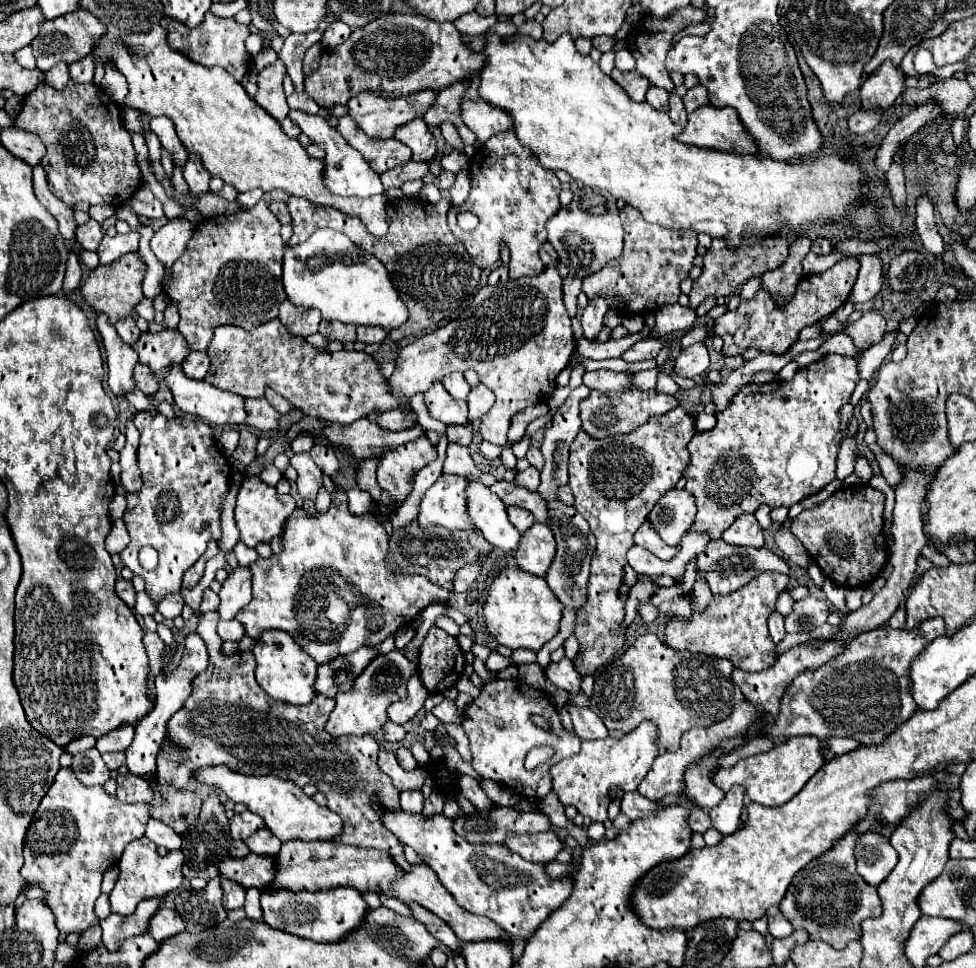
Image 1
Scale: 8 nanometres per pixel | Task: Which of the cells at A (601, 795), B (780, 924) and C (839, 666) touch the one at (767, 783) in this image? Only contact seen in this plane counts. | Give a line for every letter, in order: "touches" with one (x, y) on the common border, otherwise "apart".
A: apart
B: apart
C: touches (805, 734)

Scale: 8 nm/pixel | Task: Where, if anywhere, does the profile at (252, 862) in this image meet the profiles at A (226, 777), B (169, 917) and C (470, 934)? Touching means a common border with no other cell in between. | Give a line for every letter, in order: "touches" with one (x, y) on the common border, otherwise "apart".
A: apart
B: apart
C: touches (275, 871)

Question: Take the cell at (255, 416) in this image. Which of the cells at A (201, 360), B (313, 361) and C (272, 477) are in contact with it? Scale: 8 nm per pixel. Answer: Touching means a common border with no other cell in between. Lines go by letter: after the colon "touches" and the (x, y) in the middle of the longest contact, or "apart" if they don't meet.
A: apart
B: touches (253, 398)
C: apart

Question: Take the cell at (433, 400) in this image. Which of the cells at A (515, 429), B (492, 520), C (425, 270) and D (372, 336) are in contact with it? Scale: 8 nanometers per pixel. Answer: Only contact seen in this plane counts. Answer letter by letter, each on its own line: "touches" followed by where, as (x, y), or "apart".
A: apart
B: apart
C: apart
D: apart

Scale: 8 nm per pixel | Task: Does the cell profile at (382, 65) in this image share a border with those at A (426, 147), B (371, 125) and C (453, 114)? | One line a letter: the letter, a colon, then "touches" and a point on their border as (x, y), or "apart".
A: apart
B: touches (390, 96)
C: touches (452, 84)

